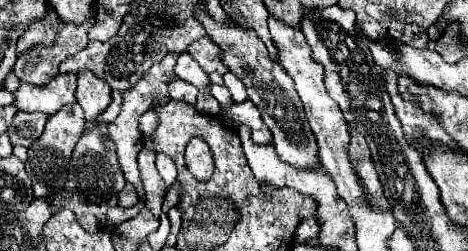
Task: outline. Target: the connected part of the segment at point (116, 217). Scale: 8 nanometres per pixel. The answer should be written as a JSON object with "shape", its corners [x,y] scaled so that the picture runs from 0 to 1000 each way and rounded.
{"shape":[[[293,801],[293,809],[288,809],[284,825],[276,825],[276,833],[263,833],[263,825],[241,825],[241,833],[233,833],[233,849],[229,849],[229,880],[233,880],[237,896],[254,896],[254,888],[263,888],[263,880],[280,873],[284,857],[293,857],[306,825],[310,825],[310,817],[306,817],[301,801]]]}

